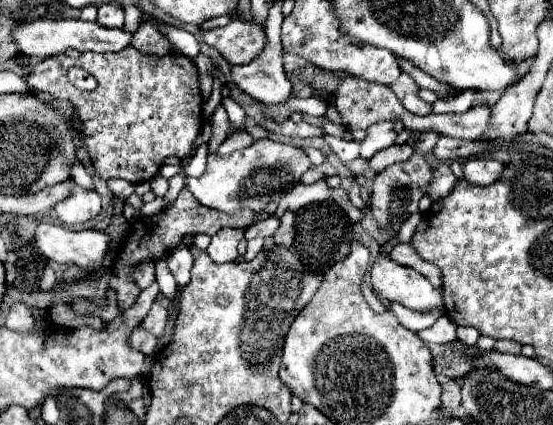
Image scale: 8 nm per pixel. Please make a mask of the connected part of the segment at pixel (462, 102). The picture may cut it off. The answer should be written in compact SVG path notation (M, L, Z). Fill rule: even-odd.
M466 90L461 92L457 98L452 100L439 99L433 104L432 113L464 113L472 107L473 101L475 99L475 94L475 90Z

